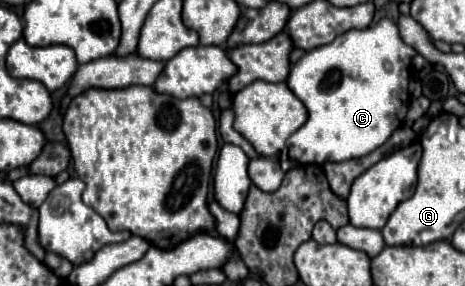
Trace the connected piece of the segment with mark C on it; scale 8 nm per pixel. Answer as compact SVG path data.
M380 19L378 23L366 29L350 29L328 45L316 47L300 57L300 61L290 69L286 79L288 89L304 103L308 109L308 121L290 135L288 149L290 157L300 163L326 163L326 161L346 161L364 157L370 151L378 149L402 123L400 115L404 113L408 99L408 81L410 81L410 63L416 55L416 49L406 45L400 39L398 27L390 19Z

